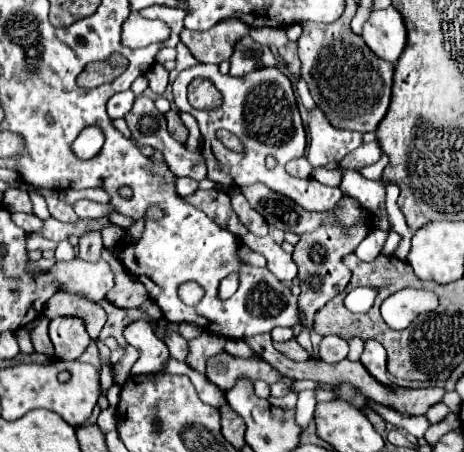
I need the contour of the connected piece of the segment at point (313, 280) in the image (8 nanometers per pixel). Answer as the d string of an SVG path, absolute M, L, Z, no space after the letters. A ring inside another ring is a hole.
M324 225L320 229L312 231L312 233L302 235L300 243L294 247L294 261L298 265L298 281L300 281L300 287L302 287L302 293L300 293L298 301L300 301L300 309L306 315L306 323L302 327L302 333L296 339L310 353L310 359L314 359L314 347L312 347L308 329L312 327L314 313L320 307L324 307L330 299L334 299L340 293L340 289L344 291L346 285L350 283L350 269L342 263L342 257L348 255L348 253L354 253L354 249L368 235L368 231L370 229L362 227L362 225L350 227L348 231L342 229L342 227L328 227L328 225Z

